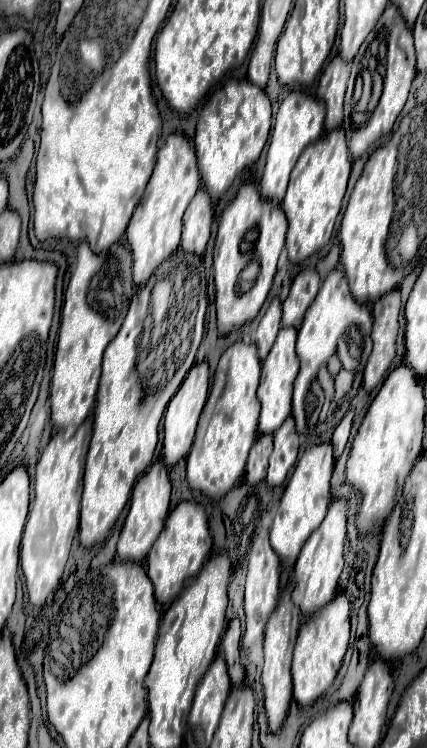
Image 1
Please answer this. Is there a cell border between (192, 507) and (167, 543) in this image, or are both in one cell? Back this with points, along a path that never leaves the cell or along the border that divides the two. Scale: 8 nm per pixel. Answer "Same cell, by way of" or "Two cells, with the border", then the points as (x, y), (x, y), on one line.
Same cell, by way of (169, 535)

